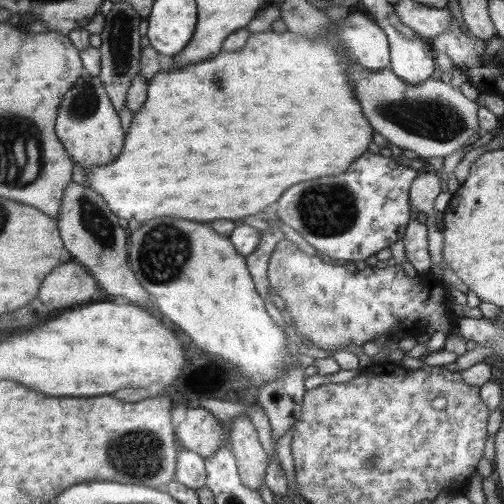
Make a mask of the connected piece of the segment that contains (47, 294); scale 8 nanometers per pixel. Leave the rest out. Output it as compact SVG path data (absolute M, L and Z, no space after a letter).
M75 261L64 262L42 280L38 298L54 308L68 308L90 300L98 290L98 282L91 273Z

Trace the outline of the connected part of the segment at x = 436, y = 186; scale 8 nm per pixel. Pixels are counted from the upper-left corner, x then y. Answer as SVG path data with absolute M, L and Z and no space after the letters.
M430 168L418 173L418 177L412 181L409 190L409 204L416 208L418 214L425 212L429 220L435 218L434 202L438 194L442 192L440 177Z

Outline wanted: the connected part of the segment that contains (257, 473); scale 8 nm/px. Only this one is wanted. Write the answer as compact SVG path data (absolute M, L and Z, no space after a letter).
M238 417L232 420L229 447L236 457L242 483L259 492L260 486L265 482L269 458L250 419Z

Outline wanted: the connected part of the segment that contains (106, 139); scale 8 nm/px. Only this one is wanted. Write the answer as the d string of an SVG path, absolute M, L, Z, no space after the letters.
M82 69L82 75L64 94L58 105L56 136L66 147L73 164L79 163L84 170L114 161L120 155L125 142L120 115L114 109L102 84L99 76L92 76L86 69Z

